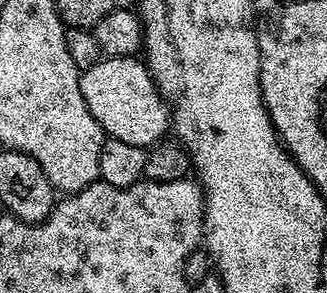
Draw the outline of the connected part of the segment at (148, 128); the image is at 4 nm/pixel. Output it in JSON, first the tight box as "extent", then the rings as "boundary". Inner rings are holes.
{"extent":[80,56,172,147],"boundary":[[[103,56],[94,66],[81,70],[81,75],[80,95],[84,95],[88,111],[92,111],[107,138],[115,137],[120,143],[149,147],[167,136],[172,125],[172,109],[156,87],[145,60],[137,56]]]}

